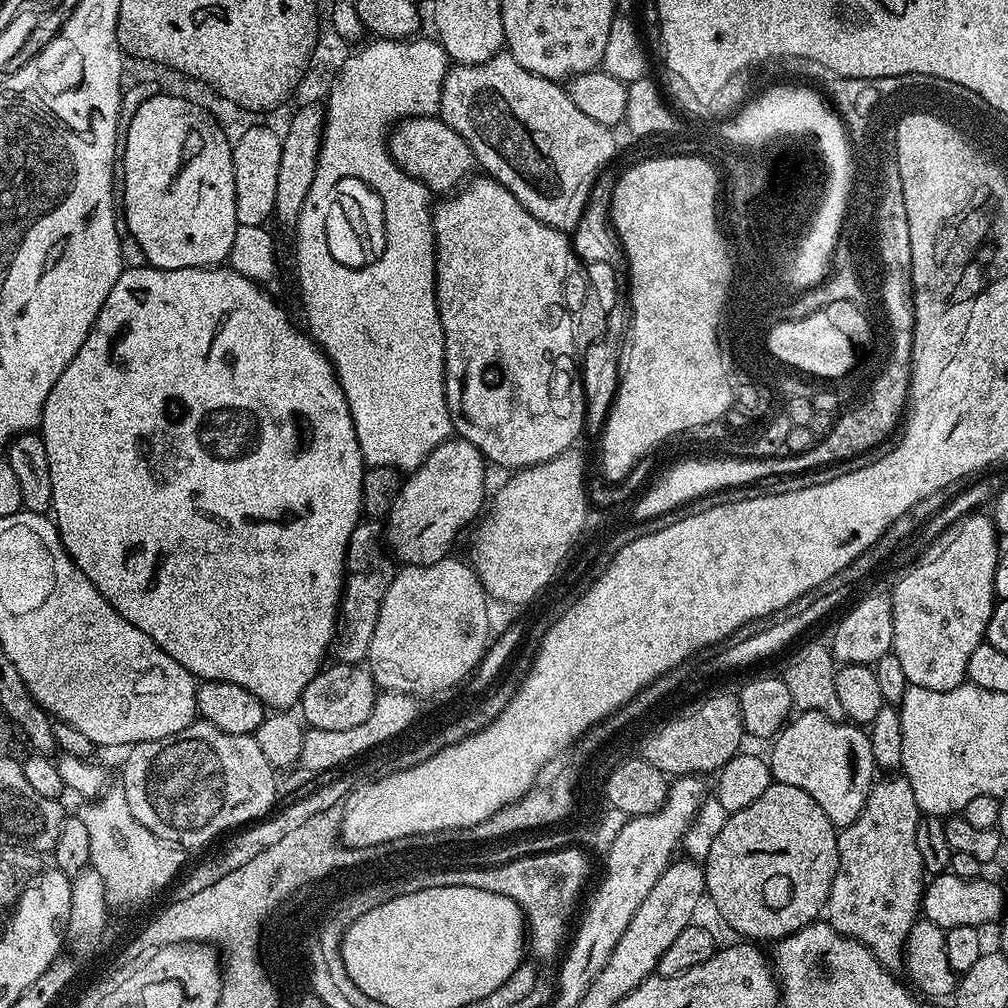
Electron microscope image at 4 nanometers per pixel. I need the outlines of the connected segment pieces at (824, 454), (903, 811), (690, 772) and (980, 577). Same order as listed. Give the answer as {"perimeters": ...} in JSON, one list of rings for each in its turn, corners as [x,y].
{"perimeters":[[[[902,306],[895,307],[892,312],[893,329],[896,335],[896,354],[888,368],[888,372],[879,371],[877,375],[876,390],[869,398],[868,404],[862,408],[854,406],[843,411],[831,428],[828,436],[822,437],[805,452],[797,455],[788,454],[769,457],[749,457],[748,460],[766,477],[776,477],[778,474],[798,473],[802,470],[821,468],[822,465],[832,464],[834,461],[848,460],[859,453],[868,452],[870,449],[883,443],[895,428],[899,418],[903,417],[907,409],[911,393],[911,362],[912,340],[916,333],[916,326],[910,318],[906,318],[907,309]]],[[[903,775],[889,776],[892,777],[881,784],[880,781],[873,783],[872,791],[866,798],[866,806],[860,811],[858,818],[839,829],[836,841],[840,865],[828,895],[826,920],[835,932],[851,936],[853,940],[866,945],[884,968],[896,970],[896,967],[901,967],[904,944],[908,940],[910,930],[916,925],[918,913],[922,908],[926,873],[915,842],[915,830],[918,829],[922,813],[914,802],[914,790],[910,790],[910,782],[905,780]]],[[[735,695],[712,696],[702,701],[693,712],[677,720],[666,721],[653,736],[646,737],[642,758],[650,762],[654,770],[662,770],[669,778],[703,777],[704,772],[715,774],[722,765],[730,762],[730,758],[741,751],[743,740],[746,740],[746,733],[739,699]]],[[[971,514],[965,516],[959,523],[953,524],[952,527],[938,537],[939,542],[936,544],[890,591],[890,599],[892,602],[892,650],[891,655],[896,657],[898,666],[902,666],[902,674],[906,674],[909,685],[922,686],[926,690],[938,690],[939,692],[949,692],[955,688],[959,688],[965,683],[968,675],[968,663],[971,654],[978,648],[980,644],[985,643],[988,634],[988,623],[990,622],[990,614],[996,608],[998,597],[994,590],[994,570],[998,566],[1002,555],[1000,549],[1001,541],[998,539],[996,525],[992,523],[992,517],[988,514]]]]}

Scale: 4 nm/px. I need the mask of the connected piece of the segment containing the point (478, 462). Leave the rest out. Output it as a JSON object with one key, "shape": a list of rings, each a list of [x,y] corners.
{"shape":[[[449,438],[439,444],[422,466],[407,473],[400,493],[394,498],[386,517],[387,547],[394,552],[396,548],[395,555],[400,555],[405,565],[430,566],[449,559],[448,551],[455,546],[460,531],[481,515],[484,468],[486,461],[478,446],[459,438]]]}

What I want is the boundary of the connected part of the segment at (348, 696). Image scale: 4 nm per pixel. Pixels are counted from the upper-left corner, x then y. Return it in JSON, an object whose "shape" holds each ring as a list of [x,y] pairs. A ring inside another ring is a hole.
{"shape":[[[339,662],[333,665],[333,668],[328,666],[320,671],[300,695],[298,712],[301,712],[299,715],[308,728],[350,730],[350,726],[366,722],[366,718],[370,718],[370,710],[374,710],[378,689],[367,667]]]}

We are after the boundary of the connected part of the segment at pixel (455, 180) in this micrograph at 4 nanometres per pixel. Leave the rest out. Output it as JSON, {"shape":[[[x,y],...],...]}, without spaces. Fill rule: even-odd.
{"shape":[[[439,115],[409,116],[401,120],[389,135],[388,153],[403,172],[424,181],[433,194],[455,193],[473,175],[472,168],[477,167],[476,156],[466,138],[462,138],[462,134],[455,132]]]}

